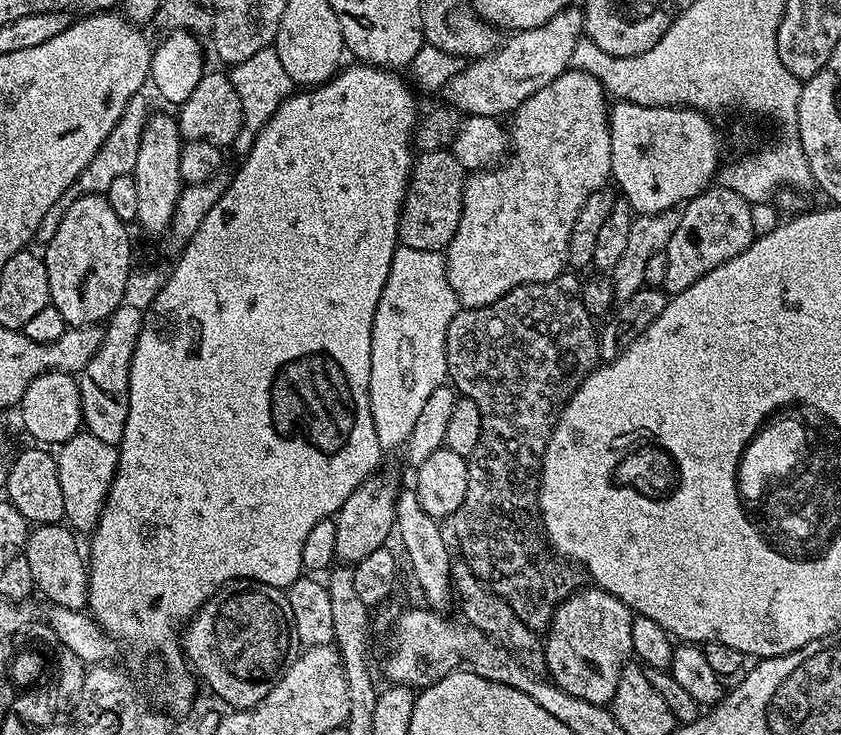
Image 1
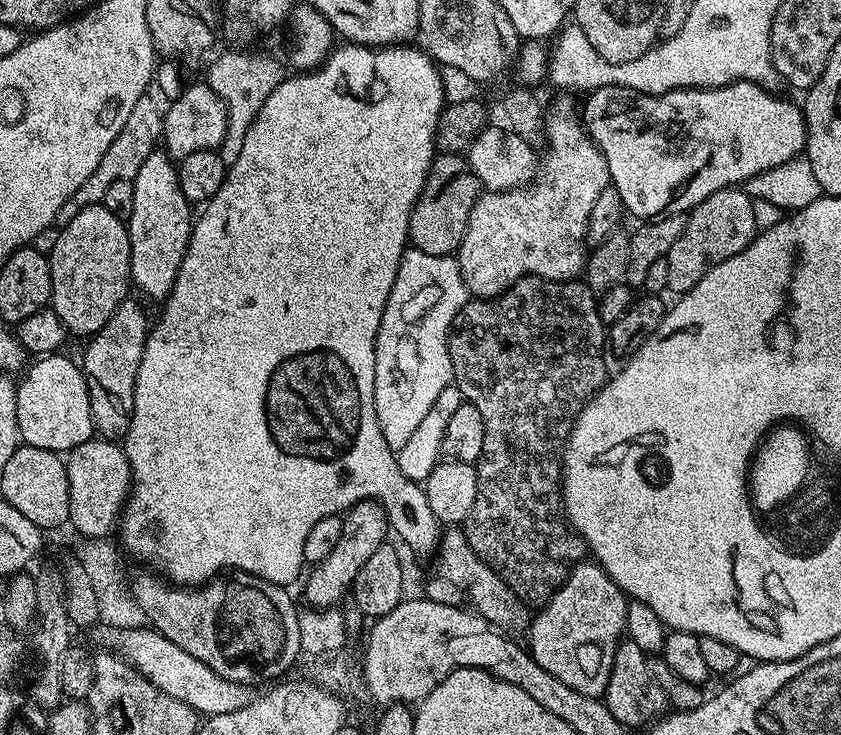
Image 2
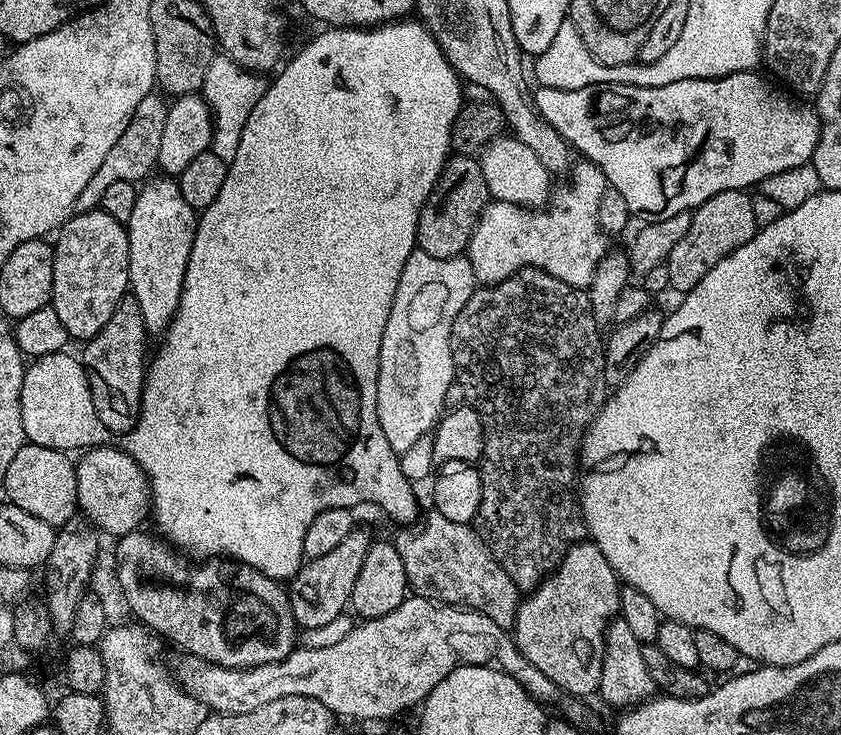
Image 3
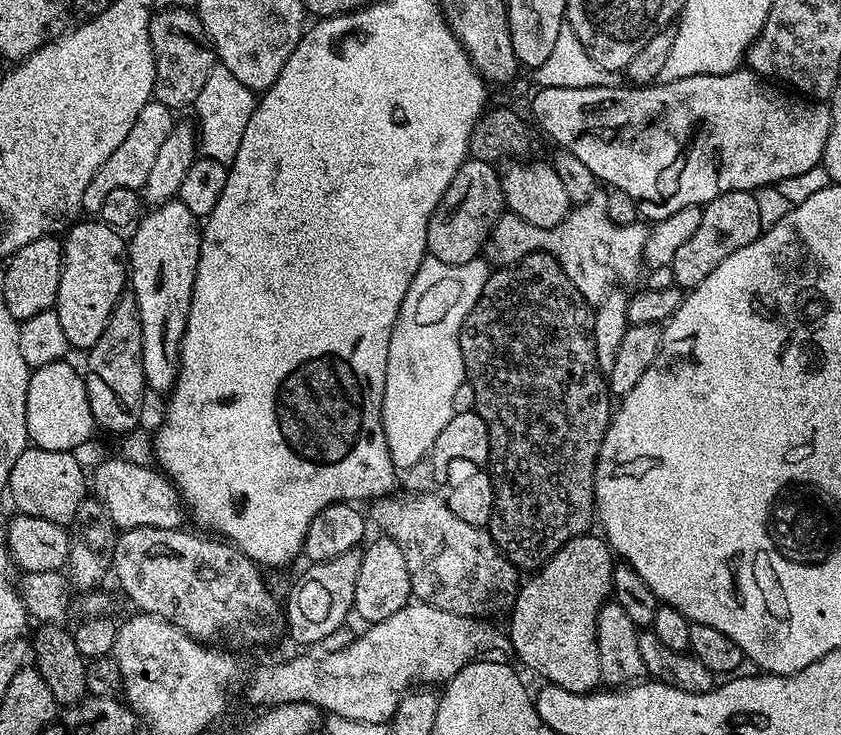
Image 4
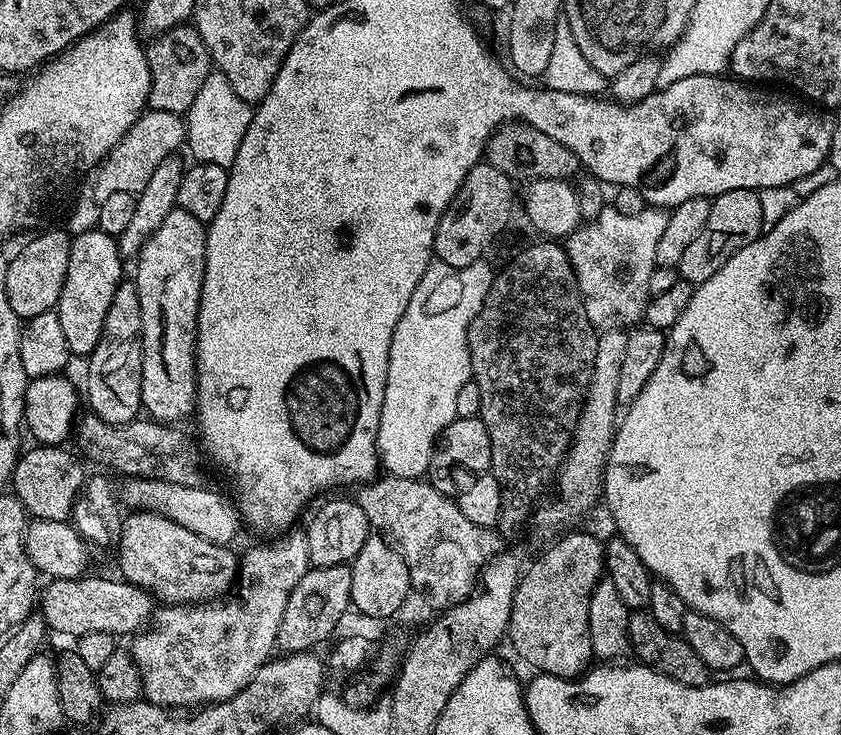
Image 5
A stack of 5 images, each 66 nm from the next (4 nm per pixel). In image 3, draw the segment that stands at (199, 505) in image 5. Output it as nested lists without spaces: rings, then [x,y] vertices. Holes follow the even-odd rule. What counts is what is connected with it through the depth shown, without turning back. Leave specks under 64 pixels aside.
[[[105,446],[103,448],[89,448],[76,460],[76,477],[78,478],[78,508],[83,515],[87,516],[101,533],[107,534],[109,532],[112,538],[119,538],[127,534],[127,532],[137,531],[141,527],[140,524],[144,520],[144,515],[149,515],[150,512],[150,485],[148,476],[138,466],[138,462],[133,456],[129,456],[123,447],[116,448],[117,446]]]

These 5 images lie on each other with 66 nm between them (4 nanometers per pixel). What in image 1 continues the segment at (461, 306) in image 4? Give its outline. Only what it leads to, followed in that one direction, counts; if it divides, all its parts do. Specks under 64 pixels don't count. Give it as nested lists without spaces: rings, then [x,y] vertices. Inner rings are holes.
[[[397,246],[386,286],[382,286],[382,298],[378,298],[378,310],[374,310],[370,338],[370,414],[374,418],[374,430],[381,449],[405,447],[422,406],[435,388],[445,383],[448,375],[444,349],[446,330],[457,311],[458,301],[448,281],[445,257],[439,252]]]

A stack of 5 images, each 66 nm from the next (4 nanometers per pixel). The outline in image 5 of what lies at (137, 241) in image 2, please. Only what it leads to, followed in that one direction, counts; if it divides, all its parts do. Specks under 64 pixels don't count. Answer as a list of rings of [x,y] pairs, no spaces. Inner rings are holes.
[[[179,206],[172,209],[162,221],[162,226],[148,236],[139,256],[135,257],[134,279],[138,298],[142,302],[142,408],[151,419],[172,426],[183,416],[191,417],[196,407],[196,327],[198,306],[204,285],[206,266],[206,226],[198,218],[186,214]]]

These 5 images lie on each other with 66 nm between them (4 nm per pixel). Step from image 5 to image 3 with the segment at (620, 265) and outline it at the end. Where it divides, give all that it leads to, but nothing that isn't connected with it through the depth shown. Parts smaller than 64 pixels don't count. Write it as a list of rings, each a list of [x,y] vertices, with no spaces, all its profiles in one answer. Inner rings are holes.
[[[585,159],[572,168],[571,178],[572,188],[557,187],[550,203],[539,210],[498,200],[485,206],[466,253],[481,285],[502,282],[523,268],[543,268],[570,286],[587,289],[598,262],[610,248],[609,237],[598,222],[598,206],[602,206],[602,194],[610,185],[602,170]]]

